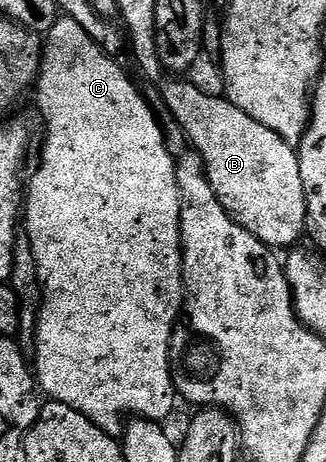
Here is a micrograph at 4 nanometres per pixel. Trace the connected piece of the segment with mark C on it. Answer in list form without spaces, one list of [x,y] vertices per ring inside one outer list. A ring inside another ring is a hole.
[[[63,17],[55,23],[50,32],[45,35],[47,41],[47,48],[42,48],[41,62],[37,68],[37,87],[39,83],[39,115],[43,118],[43,160],[39,163],[39,168],[31,175],[31,184],[26,184],[25,187],[25,226],[28,231],[29,239],[32,242],[33,257],[36,259],[36,273],[38,275],[38,282],[41,288],[41,302],[38,304],[38,332],[37,338],[34,341],[33,353],[35,353],[35,367],[33,363],[33,371],[37,376],[37,383],[39,387],[43,387],[51,398],[57,402],[63,403],[65,406],[72,407],[85,416],[87,419],[92,419],[101,430],[106,431],[108,435],[115,437],[120,434],[121,422],[119,418],[128,411],[128,416],[139,416],[152,421],[163,421],[163,418],[171,411],[171,395],[173,396],[173,380],[171,377],[171,332],[177,322],[177,309],[182,308],[184,296],[181,294],[183,291],[183,280],[181,278],[181,251],[177,246],[177,235],[174,230],[171,231],[167,227],[159,227],[152,235],[135,235],[131,239],[131,243],[115,244],[115,206],[119,203],[119,171],[125,178],[139,179],[142,175],[167,175],[167,177],[174,176],[175,173],[175,159],[167,151],[167,145],[163,137],[163,128],[159,126],[159,120],[156,112],[153,110],[152,104],[148,103],[143,97],[143,92],[137,86],[131,84],[131,79],[125,72],[119,68],[120,64],[111,56],[107,55],[104,51],[96,45],[89,37],[89,33],[85,33],[85,29],[81,29],[81,25],[77,25],[77,21],[73,21],[70,17]]]

